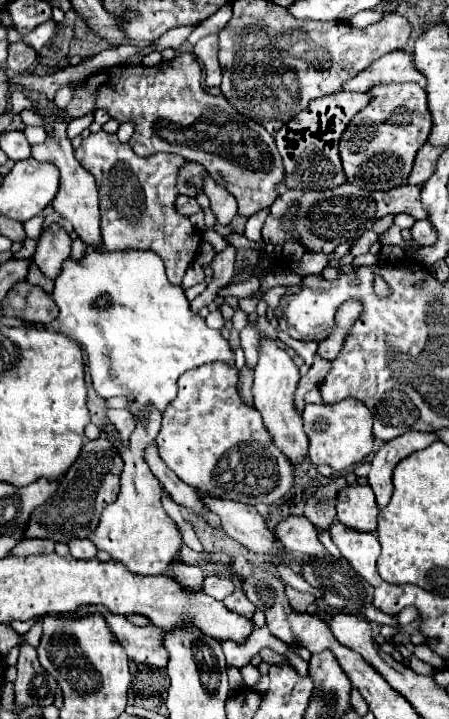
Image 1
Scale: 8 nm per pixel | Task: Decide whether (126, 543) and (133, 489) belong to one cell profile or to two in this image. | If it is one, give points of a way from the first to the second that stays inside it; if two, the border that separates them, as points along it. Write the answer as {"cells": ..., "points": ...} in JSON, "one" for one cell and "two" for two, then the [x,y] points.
{"cells":"one","points":[[135,515]]}

